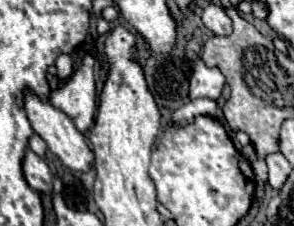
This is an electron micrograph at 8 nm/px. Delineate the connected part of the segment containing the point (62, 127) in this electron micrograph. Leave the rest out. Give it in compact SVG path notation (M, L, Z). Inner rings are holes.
M28 90L24 94L24 108L26 108L28 120L32 124L32 130L48 144L50 152L56 154L62 160L64 166L68 166L70 170L78 170L78 172L86 172L92 166L94 154L90 152L90 148L88 148L88 144L84 140L84 134L78 132L78 128L74 126L74 122L72 122L72 118L68 114L64 114L58 108L54 108L48 100L42 100L32 90Z

